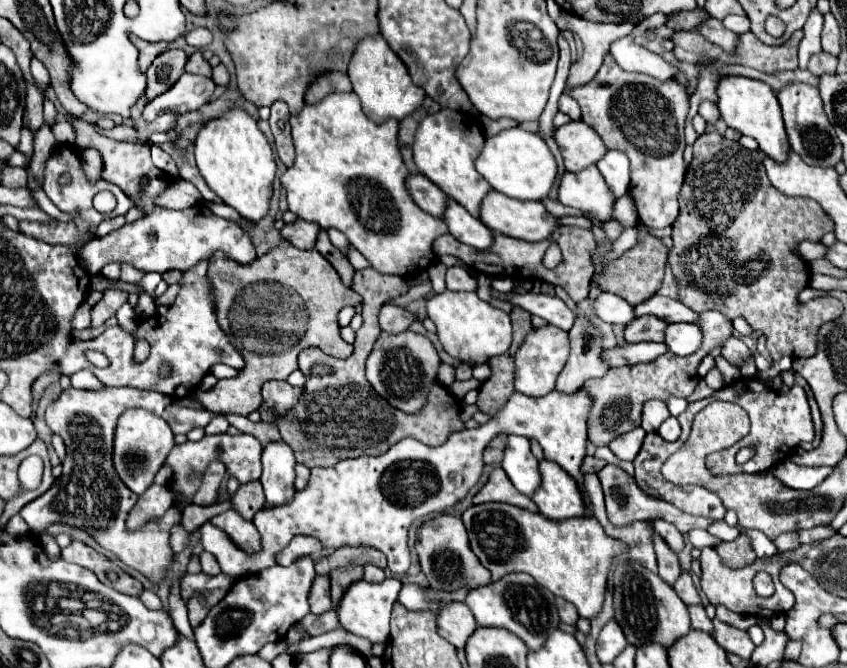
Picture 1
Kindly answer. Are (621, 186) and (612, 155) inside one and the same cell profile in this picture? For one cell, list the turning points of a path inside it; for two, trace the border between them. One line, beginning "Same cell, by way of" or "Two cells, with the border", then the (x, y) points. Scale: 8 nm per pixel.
Same cell, by way of (619, 171)

